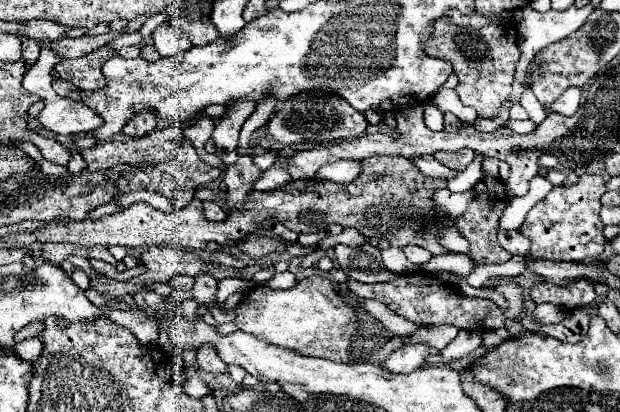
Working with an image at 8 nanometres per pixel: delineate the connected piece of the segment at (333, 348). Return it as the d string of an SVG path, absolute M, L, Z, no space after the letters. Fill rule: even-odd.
M299 280L297 286L289 290L273 290L265 286L253 288L253 294L247 294L237 306L235 324L239 330L253 334L259 340L295 350L303 356L353 362L349 352L359 322L355 310L333 290L331 280Z

